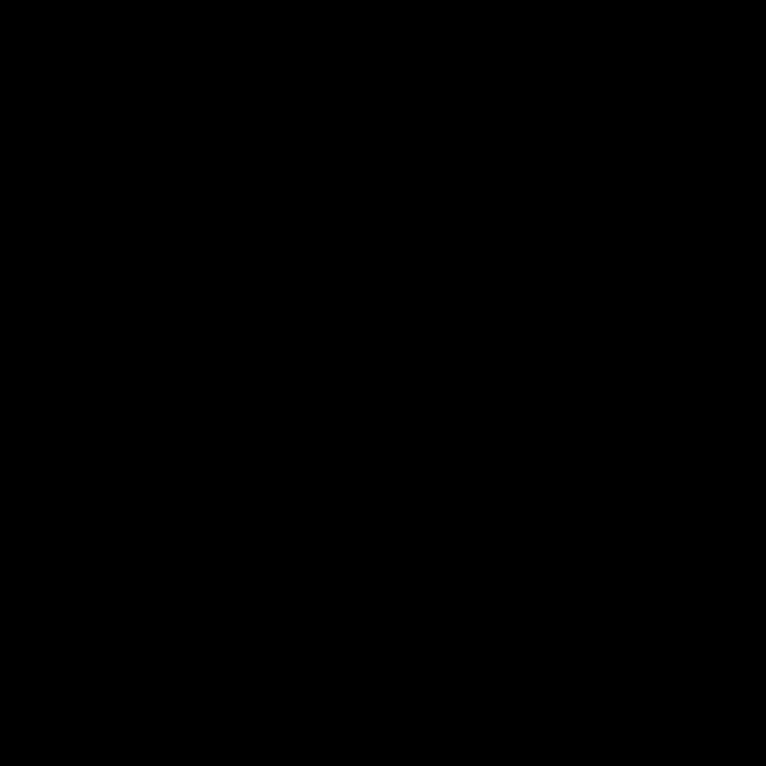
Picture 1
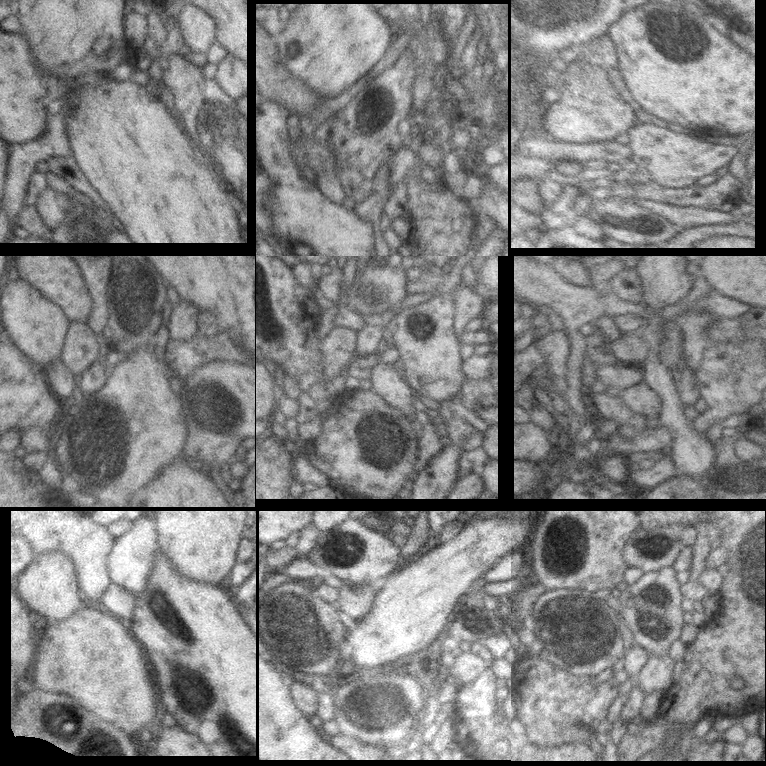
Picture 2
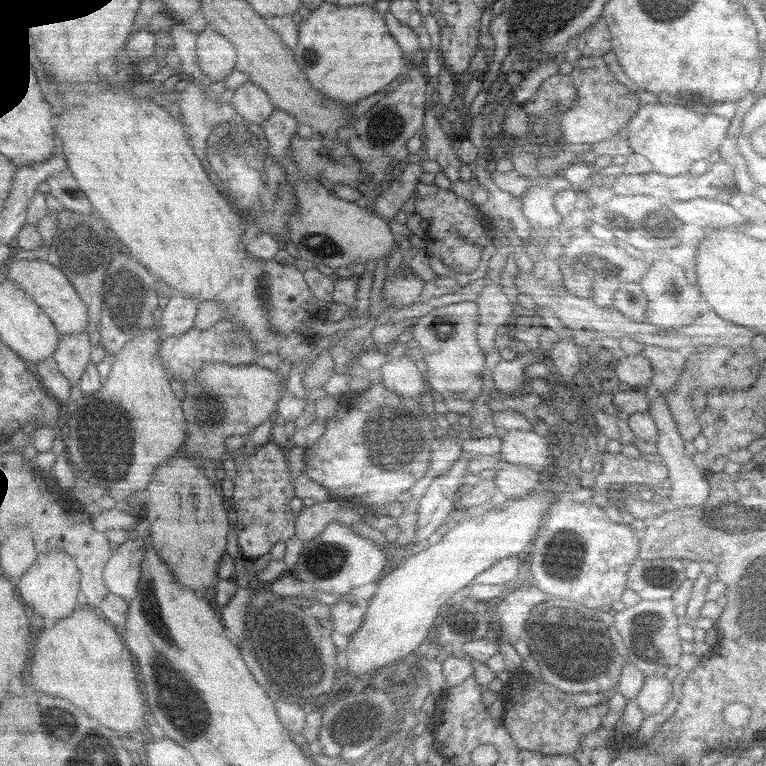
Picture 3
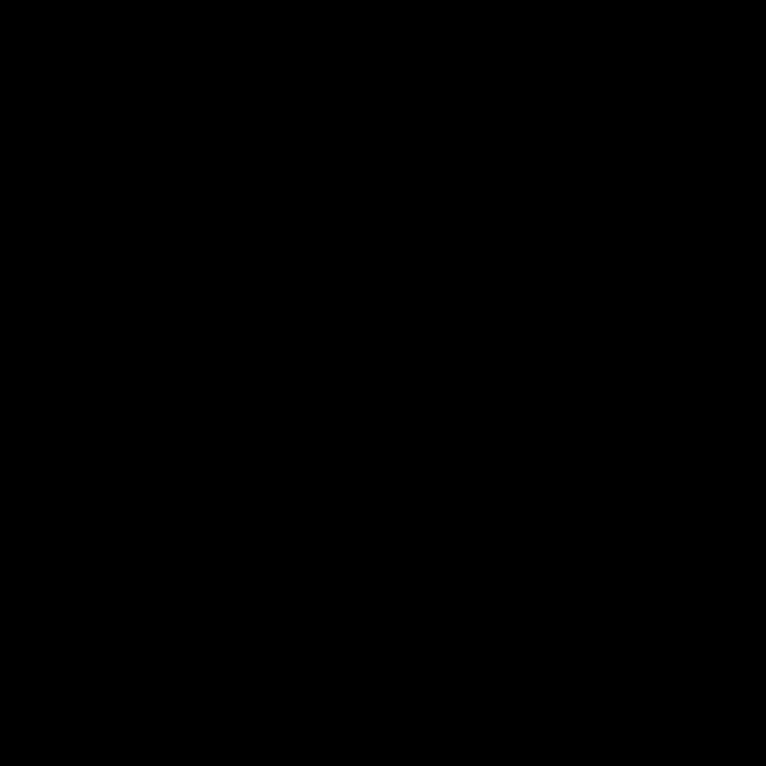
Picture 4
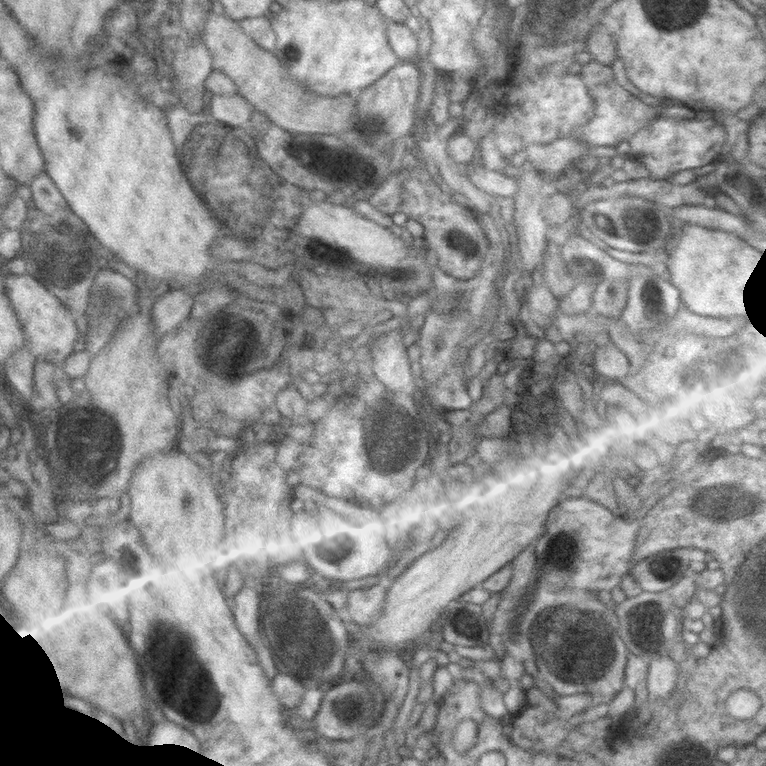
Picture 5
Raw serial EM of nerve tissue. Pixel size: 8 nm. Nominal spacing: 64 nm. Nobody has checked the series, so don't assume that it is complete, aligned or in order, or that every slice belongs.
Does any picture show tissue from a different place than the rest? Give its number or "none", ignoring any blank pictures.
none

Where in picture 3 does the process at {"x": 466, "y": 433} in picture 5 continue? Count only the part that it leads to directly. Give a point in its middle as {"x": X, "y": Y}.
{"x": 510, "y": 376}

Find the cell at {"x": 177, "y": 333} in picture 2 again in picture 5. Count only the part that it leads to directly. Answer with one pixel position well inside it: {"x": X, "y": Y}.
{"x": 169, "y": 310}

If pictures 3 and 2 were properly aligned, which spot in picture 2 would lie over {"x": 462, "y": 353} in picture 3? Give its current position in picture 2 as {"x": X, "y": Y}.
{"x": 436, "y": 353}

